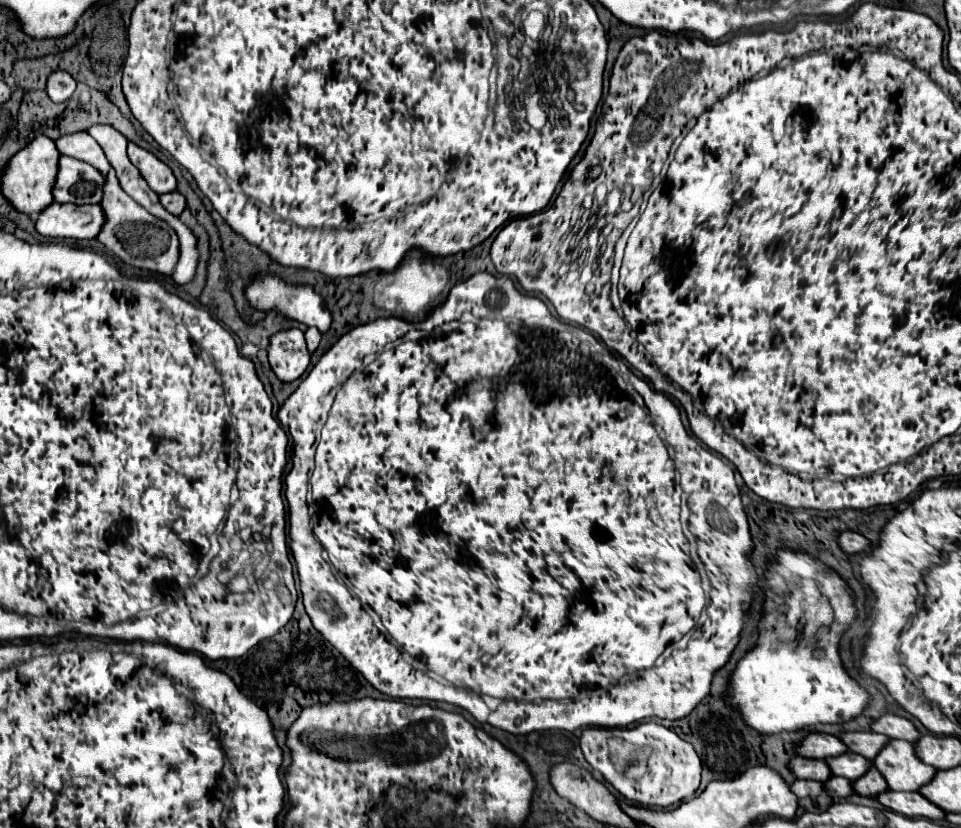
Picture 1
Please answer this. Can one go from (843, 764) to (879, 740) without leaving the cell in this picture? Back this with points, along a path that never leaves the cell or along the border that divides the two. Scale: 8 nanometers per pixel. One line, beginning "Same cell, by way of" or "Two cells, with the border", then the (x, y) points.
Two cells, with the border (847, 750), (849, 752), (865, 757), (866, 759), (868, 759), (868, 761), (873, 761)

